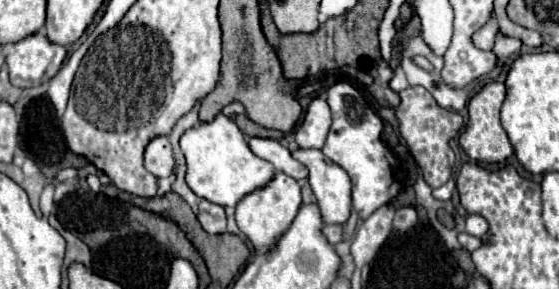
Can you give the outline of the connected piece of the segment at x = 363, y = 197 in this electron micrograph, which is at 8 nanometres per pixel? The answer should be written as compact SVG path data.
M337 82L327 92L327 104L333 114L333 124L323 146L323 154L349 174L353 182L353 208L359 218L365 220L377 208L389 204L399 194L401 184L395 174L397 160L381 140L383 120L365 102L359 90L355 90L349 82Z

